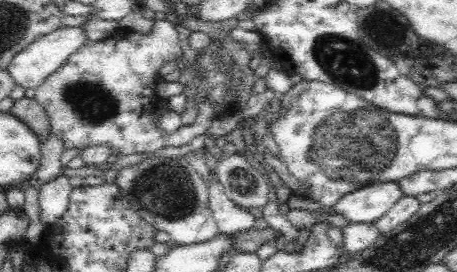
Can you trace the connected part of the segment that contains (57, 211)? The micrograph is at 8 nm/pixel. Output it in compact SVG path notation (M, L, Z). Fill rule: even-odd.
M57 176L38 186L39 207L41 207L40 218L44 225L58 221L69 206L71 196L71 184L69 177Z

